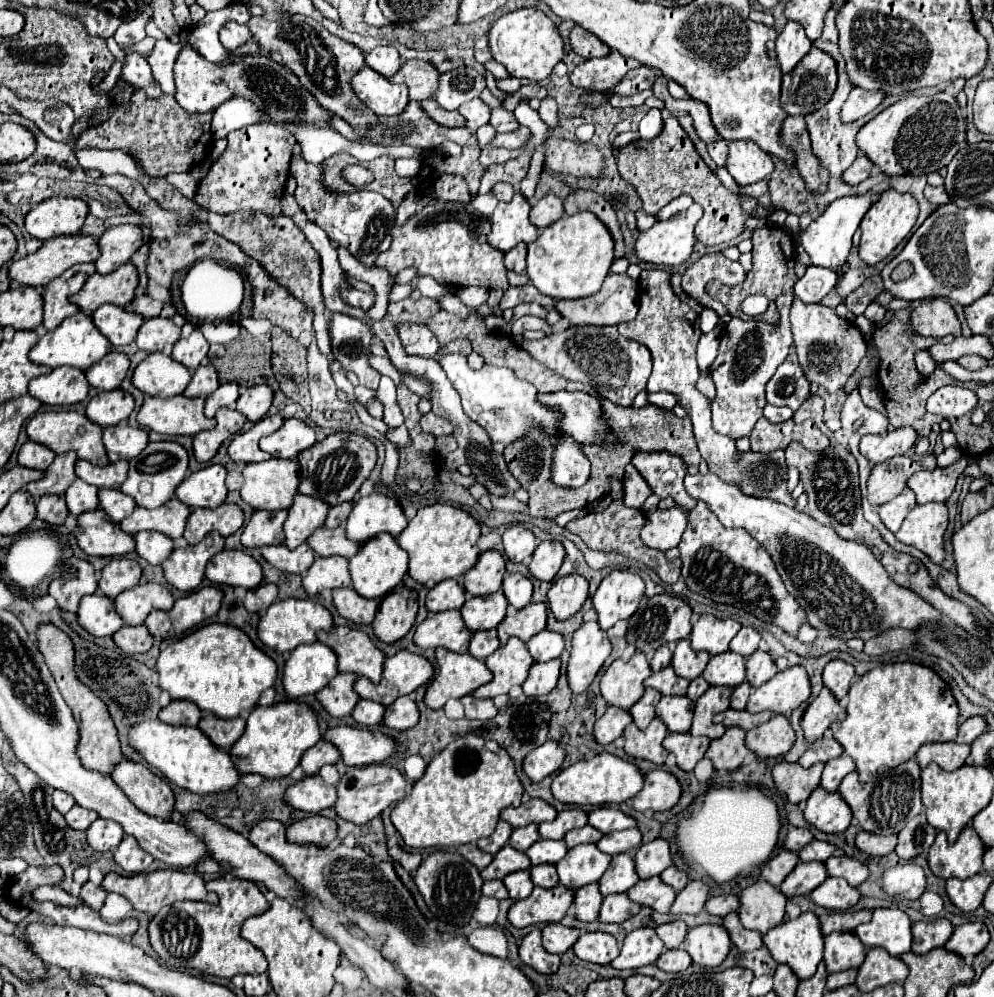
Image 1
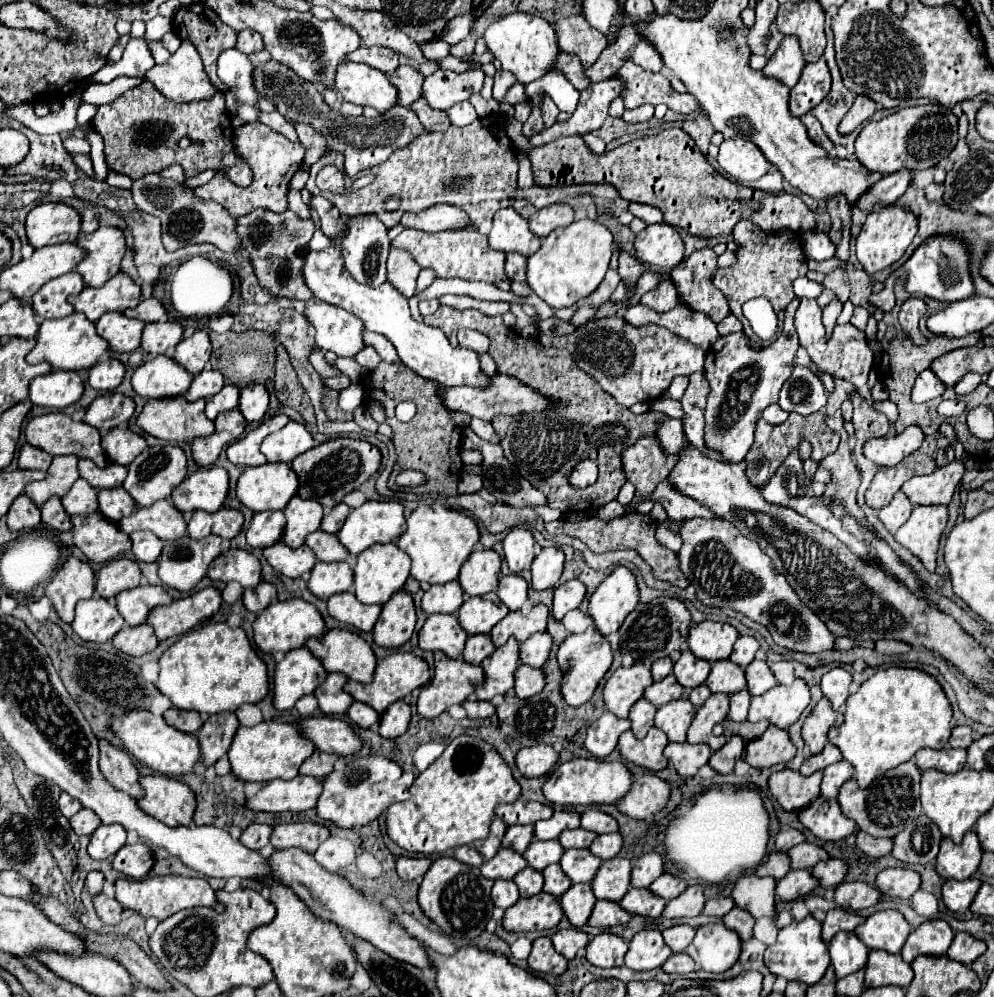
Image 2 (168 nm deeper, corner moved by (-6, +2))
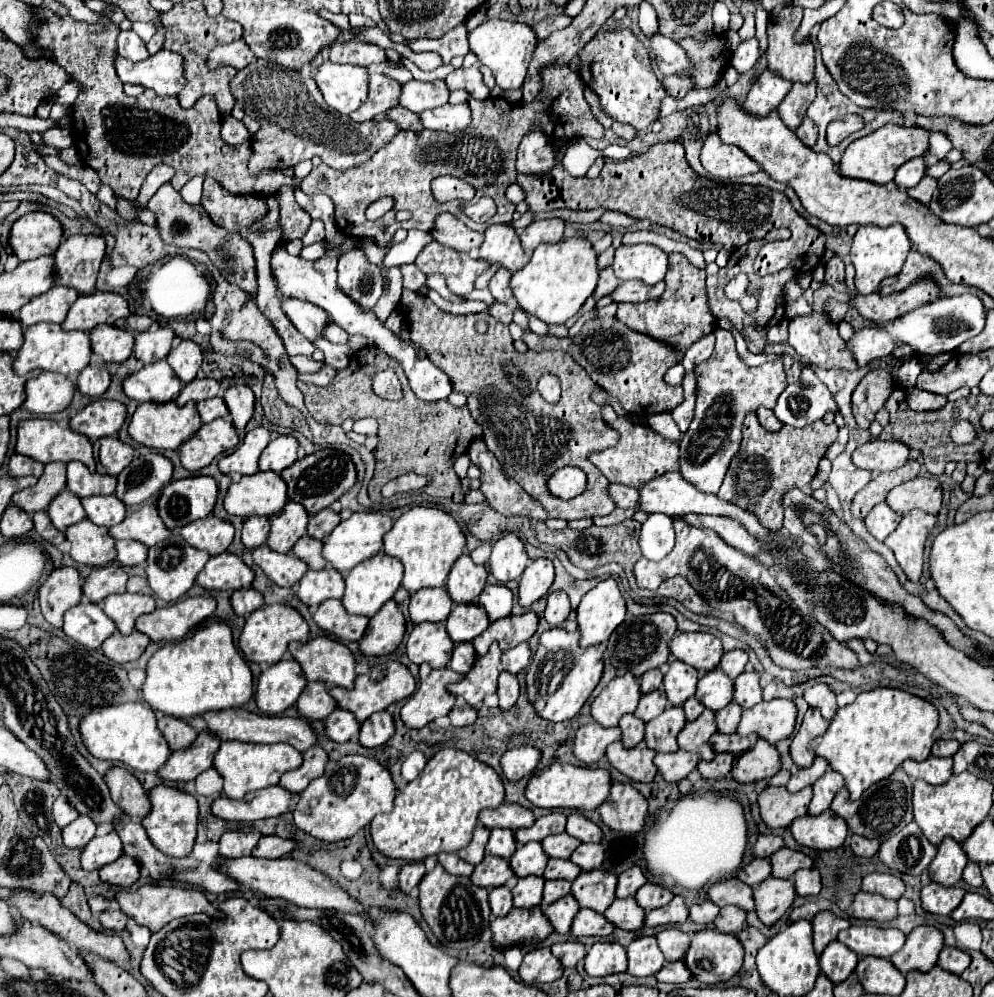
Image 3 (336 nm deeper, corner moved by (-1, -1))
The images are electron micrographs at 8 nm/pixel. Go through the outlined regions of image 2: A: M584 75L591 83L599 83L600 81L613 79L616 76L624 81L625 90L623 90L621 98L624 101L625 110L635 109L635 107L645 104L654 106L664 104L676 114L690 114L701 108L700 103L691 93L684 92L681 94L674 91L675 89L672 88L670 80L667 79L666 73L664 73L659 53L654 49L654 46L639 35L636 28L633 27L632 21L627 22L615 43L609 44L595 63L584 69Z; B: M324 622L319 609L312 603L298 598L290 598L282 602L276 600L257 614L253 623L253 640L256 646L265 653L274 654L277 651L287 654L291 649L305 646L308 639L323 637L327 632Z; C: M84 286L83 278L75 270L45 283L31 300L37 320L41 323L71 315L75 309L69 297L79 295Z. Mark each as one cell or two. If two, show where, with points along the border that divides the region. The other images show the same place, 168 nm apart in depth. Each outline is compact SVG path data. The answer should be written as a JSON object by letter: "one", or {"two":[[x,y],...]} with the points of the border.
{"A":{"two":[[663,71],[647,70],[627,60],[619,68],[617,75]]},"B":"one","C":"one"}

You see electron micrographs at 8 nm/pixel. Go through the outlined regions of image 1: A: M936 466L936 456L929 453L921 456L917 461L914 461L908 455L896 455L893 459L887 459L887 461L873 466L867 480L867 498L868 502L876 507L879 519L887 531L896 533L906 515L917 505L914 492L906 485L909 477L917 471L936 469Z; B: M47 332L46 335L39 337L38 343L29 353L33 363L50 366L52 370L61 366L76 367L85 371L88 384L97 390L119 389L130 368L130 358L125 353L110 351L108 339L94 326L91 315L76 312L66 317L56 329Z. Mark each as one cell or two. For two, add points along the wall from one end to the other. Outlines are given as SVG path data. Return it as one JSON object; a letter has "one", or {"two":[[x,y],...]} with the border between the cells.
{"A":{"two":[[906,487],[896,496],[876,507]]},"B":{"two":[[109,351],[94,362],[85,372]]}}

